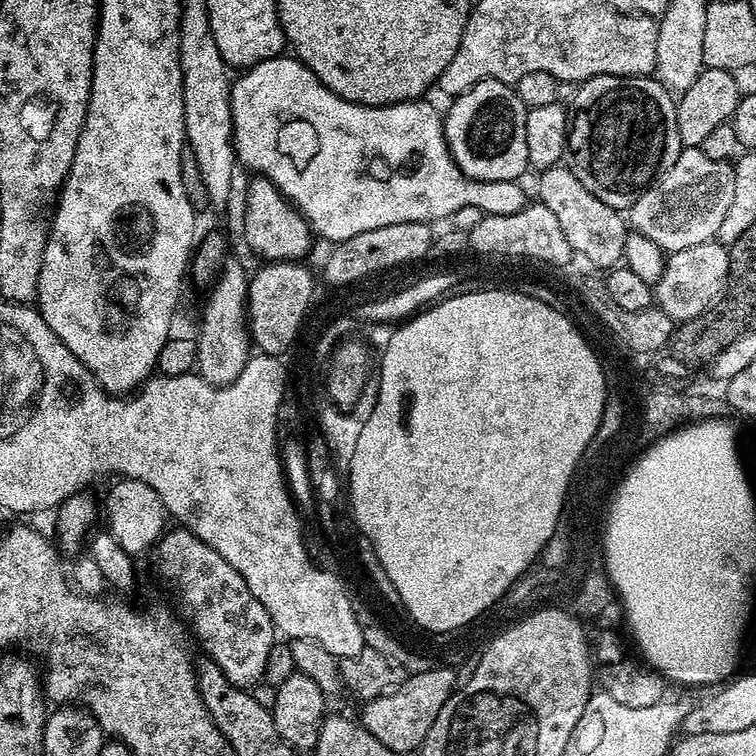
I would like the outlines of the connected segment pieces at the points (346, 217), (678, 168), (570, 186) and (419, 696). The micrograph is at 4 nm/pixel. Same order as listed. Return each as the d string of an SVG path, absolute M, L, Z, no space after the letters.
M288 54L273 56L271 60L262 60L254 67L247 69L243 74L231 81L232 97L230 98L230 110L232 111L232 143L236 146L236 158L241 165L244 164L257 177L266 179L281 192L288 203L293 208L299 210L308 223L309 228L317 237L331 242L349 240L354 238L354 234L366 234L366 230L378 230L378 226L394 226L398 222L418 222L427 224L444 220L447 216L452 216L455 212L460 212L463 208L477 208L477 213L494 216L496 214L514 214L520 212L526 206L524 192L521 186L514 180L499 180L490 182L489 180L472 180L454 162L454 158L448 149L448 143L444 137L444 121L441 113L436 113L436 108L432 104L427 104L427 99L407 100L401 104L391 104L381 108L371 108L355 104L349 100L338 98L326 86L322 86L320 79L311 72L300 60Z
M681 147L670 170L661 172L630 209L630 228L637 236L650 238L665 253L711 241L734 203L737 169L727 160L706 158L701 148Z
M557 166L554 168L543 169L539 173L540 181L536 184L536 192L539 203L546 206L546 210L554 213L554 218L558 218L558 226L562 226L562 234L566 234L566 242L570 242L573 253L577 257L580 256L584 260L589 260L596 268L604 268L603 270L611 270L621 263L624 259L624 242L626 239L626 220L624 220L619 211L606 206L606 202L602 202L598 198L594 198L594 194L590 194L590 190L586 190L586 186L582 186L582 182L578 182L578 178L574 178L574 174L566 166Z
M434 666L425 672L414 672L407 677L408 681L401 683L384 693L383 696L367 701L358 715L359 723L382 746L390 746L398 754L412 752L423 745L426 734L430 734L430 726L434 726L434 718L438 718L438 710L446 706L455 688L455 671L448 666Z

